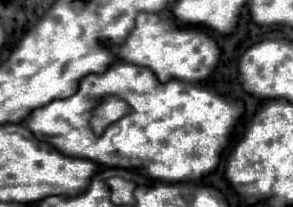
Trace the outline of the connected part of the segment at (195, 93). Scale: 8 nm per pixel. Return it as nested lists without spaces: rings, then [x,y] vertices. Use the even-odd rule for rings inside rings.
[[[116,62],[104,74],[90,74],[82,78],[80,88],[74,96],[66,100],[54,100],[34,110],[28,116],[26,126],[34,132],[34,136],[38,136],[38,140],[54,144],[66,156],[86,156],[88,160],[94,160],[96,164],[102,166],[140,170],[140,174],[162,182],[192,182],[212,174],[218,168],[220,156],[228,148],[232,140],[232,130],[236,128],[242,114],[244,102],[228,100],[204,86],[189,84],[176,78],[160,84],[160,80],[154,76],[150,68],[128,62]],[[108,96],[118,96],[120,100],[124,100],[130,106],[130,112],[96,136],[90,128],[90,114]]]

